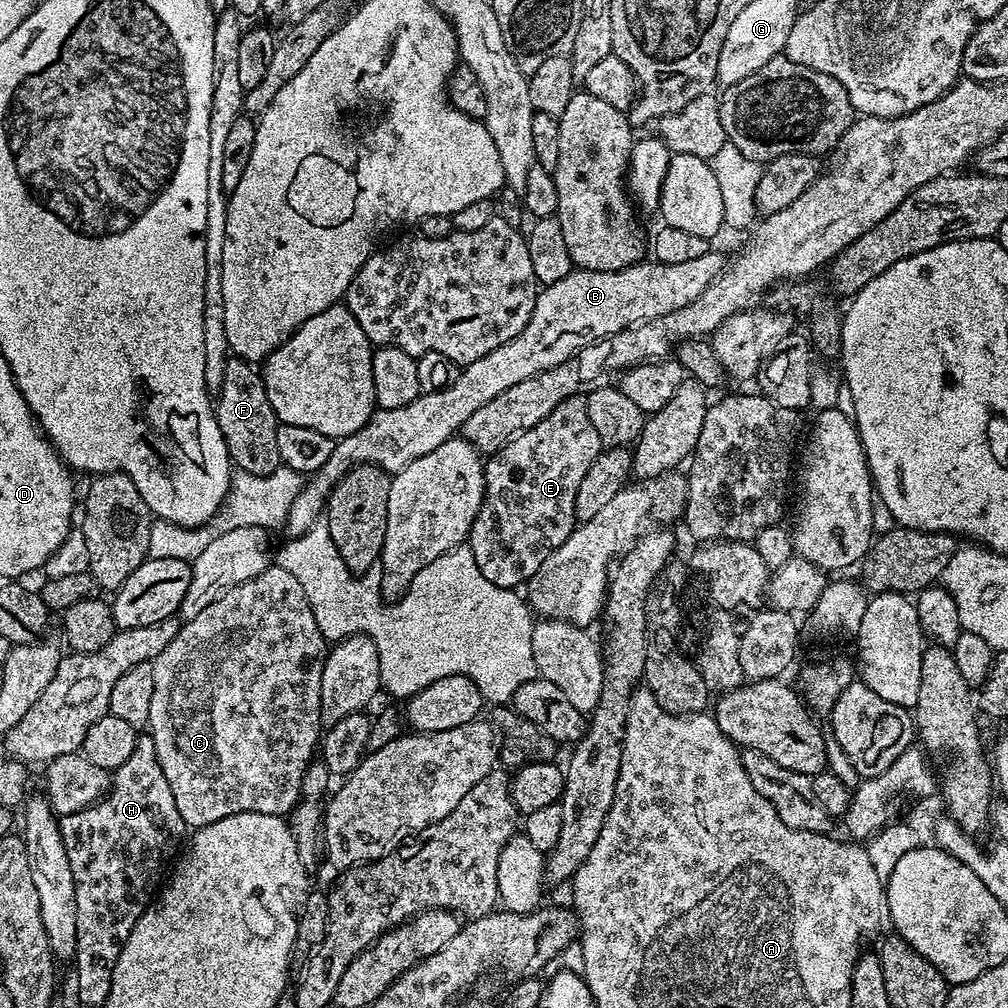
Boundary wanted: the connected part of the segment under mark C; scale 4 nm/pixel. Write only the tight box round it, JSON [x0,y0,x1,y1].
[147,566,330,829]

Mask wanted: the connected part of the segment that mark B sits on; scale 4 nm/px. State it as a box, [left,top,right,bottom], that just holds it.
[286,250,726,537]

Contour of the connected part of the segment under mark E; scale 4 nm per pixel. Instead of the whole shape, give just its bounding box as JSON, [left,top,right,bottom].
[466,394,602,589]

